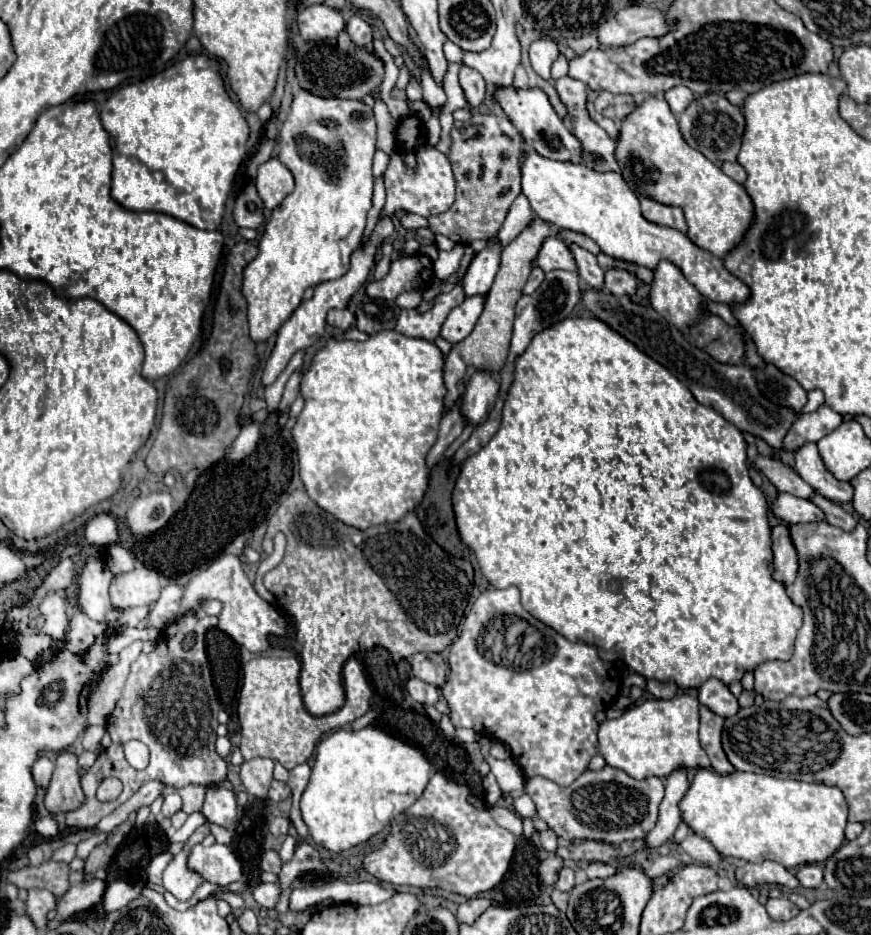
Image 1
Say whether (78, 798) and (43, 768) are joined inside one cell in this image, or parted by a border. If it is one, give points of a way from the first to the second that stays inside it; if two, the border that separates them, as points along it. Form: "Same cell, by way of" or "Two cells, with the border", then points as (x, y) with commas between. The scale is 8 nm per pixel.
Two cells, with the border (43, 791), (49, 785), (49, 782), (51, 781), (55, 769), (55, 763), (53, 761), (53, 758)

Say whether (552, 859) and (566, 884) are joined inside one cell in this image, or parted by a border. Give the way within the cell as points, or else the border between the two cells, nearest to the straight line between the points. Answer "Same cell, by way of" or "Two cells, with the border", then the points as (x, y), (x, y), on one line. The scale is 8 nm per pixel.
Two cells, with the border (552, 887), (557, 883), (558, 875), (559, 872), (562, 870), (562, 867), (566, 865)

